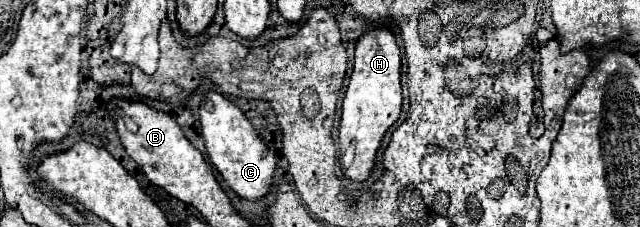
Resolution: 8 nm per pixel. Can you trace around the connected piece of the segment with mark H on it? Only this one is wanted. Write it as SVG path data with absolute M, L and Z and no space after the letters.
M387 26L367 30L355 44L353 72L341 106L339 122L339 142L341 150L347 150L349 142L355 140L355 158L345 176L351 180L365 180L373 168L375 154L381 146L385 132L395 124L401 114L401 54L393 32Z

